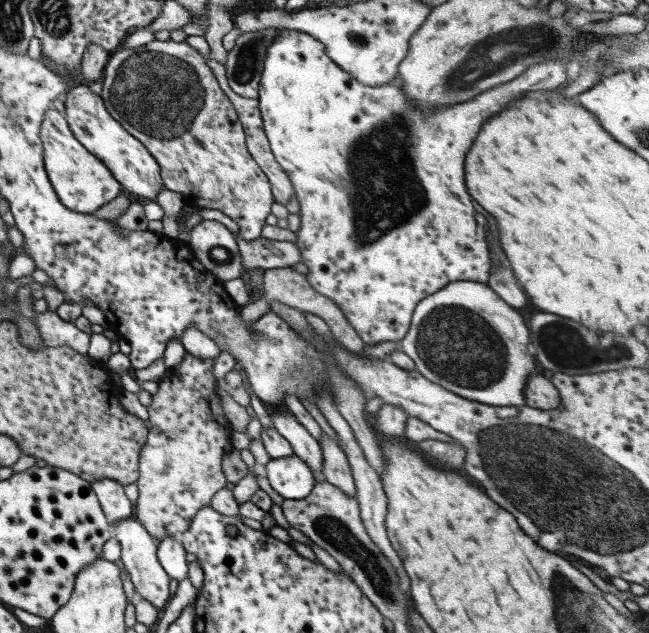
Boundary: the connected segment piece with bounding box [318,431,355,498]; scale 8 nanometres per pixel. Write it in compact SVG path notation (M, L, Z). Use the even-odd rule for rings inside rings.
M323 431L320 432L318 443L322 456L321 474L323 475L323 481L335 485L354 498L354 482L344 452Z

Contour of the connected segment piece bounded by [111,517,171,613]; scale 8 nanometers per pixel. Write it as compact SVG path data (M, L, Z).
M127 517L123 520L114 522L111 526L112 537L117 540L120 546L120 560L123 563L123 568L133 584L134 592L138 599L153 604L157 611L163 610L165 604L170 598L169 584L170 578L162 569L156 557L156 541L135 517Z

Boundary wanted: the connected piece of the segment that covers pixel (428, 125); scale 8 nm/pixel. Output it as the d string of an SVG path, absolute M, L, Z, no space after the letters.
M281 29L275 35L275 38L272 38L272 41L267 45L263 59L262 71L258 82L258 109L261 116L261 121L263 121L263 133L265 133L266 140L268 141L270 152L272 153L274 160L279 163L282 171L287 175L287 179L292 186L294 196L299 203L300 227L296 231L297 237L294 243L297 245L297 250L299 250L299 256L301 256L300 262L303 263L309 270L309 273L305 275L305 278L307 279L307 282L318 293L321 293L323 296L329 298L330 301L333 301L341 309L341 312L344 314L345 320L358 332L360 339L366 345L372 345L383 341L399 342L409 328L410 318L417 302L419 302L422 298L429 296L429 294L433 294L436 290L443 288L443 286L445 286L448 282L473 281L486 284L489 278L491 265L489 261L489 252L487 250L484 228L483 226L478 225L475 219L473 219L473 215L476 213L476 211L475 209L473 209L471 200L469 200L469 194L465 192L465 184L463 184L463 154L465 154L465 150L469 148L469 144L473 142L473 138L475 138L475 134L477 134L479 126L483 124L483 120L485 120L487 116L493 116L493 114L497 114L499 110L503 110L507 102L511 102L511 100L517 100L517 98L521 98L521 94L527 94L531 91L548 91L557 89L557 86L559 86L559 84L561 84L561 82L564 82L565 80L565 64L568 62L569 60L566 60L564 56L551 56L551 58L542 60L542 62L538 62L537 64L531 63L531 65L527 66L521 74L518 74L519 78L513 78L513 80L510 80L509 82L499 83L497 85L497 88L491 88L491 90L487 90L487 92L483 92L483 94L477 94L477 96L475 96L475 98L471 98L471 100L465 100L465 102L459 102L459 104L451 104L451 106L435 107L434 109L425 110L421 107L416 107L413 103L410 104L410 100L406 97L406 94L399 87L393 87L393 85L388 85L387 83L379 86L367 86L361 84L358 80L355 80L348 72L345 72L342 68L339 68L339 66L337 66L326 55L324 44L322 42L319 42L310 34L301 31Z

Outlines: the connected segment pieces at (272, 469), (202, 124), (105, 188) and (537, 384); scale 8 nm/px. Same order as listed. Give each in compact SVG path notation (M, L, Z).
M293 454L271 459L264 466L265 478L283 499L301 500L311 492L316 483L311 469L303 459Z
M153 39L143 46L136 46L135 48L123 48L118 52L113 53L107 59L102 70L101 76L101 93L99 96L108 110L109 116L117 122L128 134L131 134L142 146L149 152L149 155L155 159L159 165L159 172L162 181L162 187L166 190L177 192L182 196L182 201L186 206L203 209L213 209L221 211L225 216L228 216L239 227L238 233L243 240L253 240L260 236L262 226L265 224L265 218L269 212L269 207L273 204L273 197L270 192L270 187L267 178L263 171L253 161L244 144L244 133L236 112L225 96L225 93L220 89L214 74L206 65L204 59L187 43L181 41L176 43L167 39L165 41L157 41Z
M51 106L44 112L38 138L42 143L42 158L47 180L51 184L60 204L78 213L91 214L121 194L122 187L69 131L64 115Z
M533 373L525 383L524 404L542 411L557 409L560 405L559 393L549 379Z

